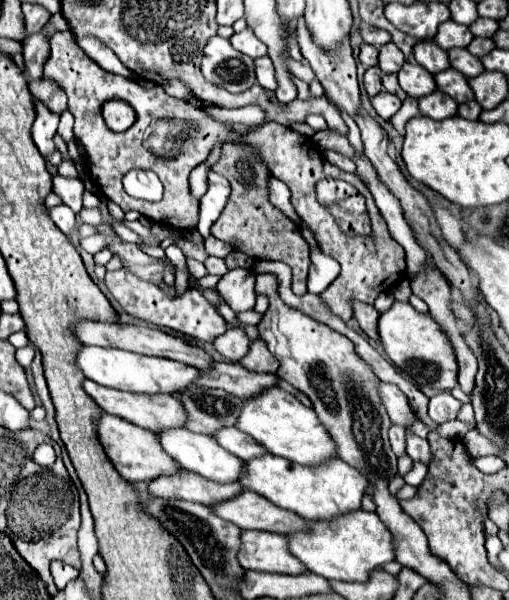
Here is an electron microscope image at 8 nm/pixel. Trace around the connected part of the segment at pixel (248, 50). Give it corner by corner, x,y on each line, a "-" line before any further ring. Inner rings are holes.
245,28
239,34
233,34
229,40
231,40
235,50
239,50
239,52
251,56
251,58
259,58
259,56
267,54
267,46
249,28

